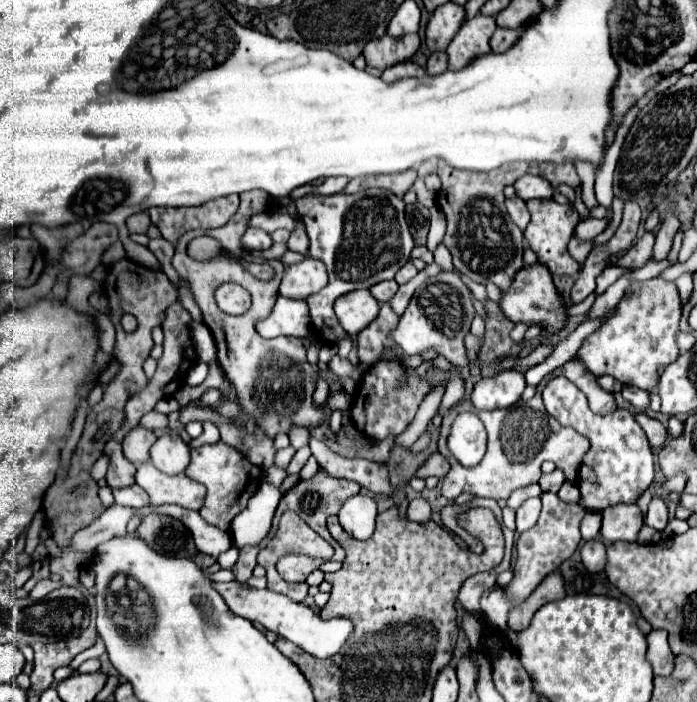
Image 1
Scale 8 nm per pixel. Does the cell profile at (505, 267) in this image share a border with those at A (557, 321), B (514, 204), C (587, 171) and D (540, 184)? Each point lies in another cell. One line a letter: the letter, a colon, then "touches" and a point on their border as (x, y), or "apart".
A: touches (514, 278)
B: touches (510, 216)
C: touches (577, 174)
D: touches (537, 175)

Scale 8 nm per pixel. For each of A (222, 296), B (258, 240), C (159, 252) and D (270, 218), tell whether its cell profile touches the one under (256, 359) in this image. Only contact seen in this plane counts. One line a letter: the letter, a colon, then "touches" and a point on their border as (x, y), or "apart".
A: touches (243, 288)
B: touches (241, 239)
C: touches (171, 261)
D: touches (257, 214)

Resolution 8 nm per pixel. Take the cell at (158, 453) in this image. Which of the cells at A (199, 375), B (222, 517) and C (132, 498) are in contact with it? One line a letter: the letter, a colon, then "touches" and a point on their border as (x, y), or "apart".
A: apart
B: touches (189, 461)
C: apart

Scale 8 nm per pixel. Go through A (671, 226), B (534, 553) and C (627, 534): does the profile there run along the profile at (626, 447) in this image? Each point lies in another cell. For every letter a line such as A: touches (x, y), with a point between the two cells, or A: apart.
A: apart
B: touches (581, 506)
C: touches (618, 504)

